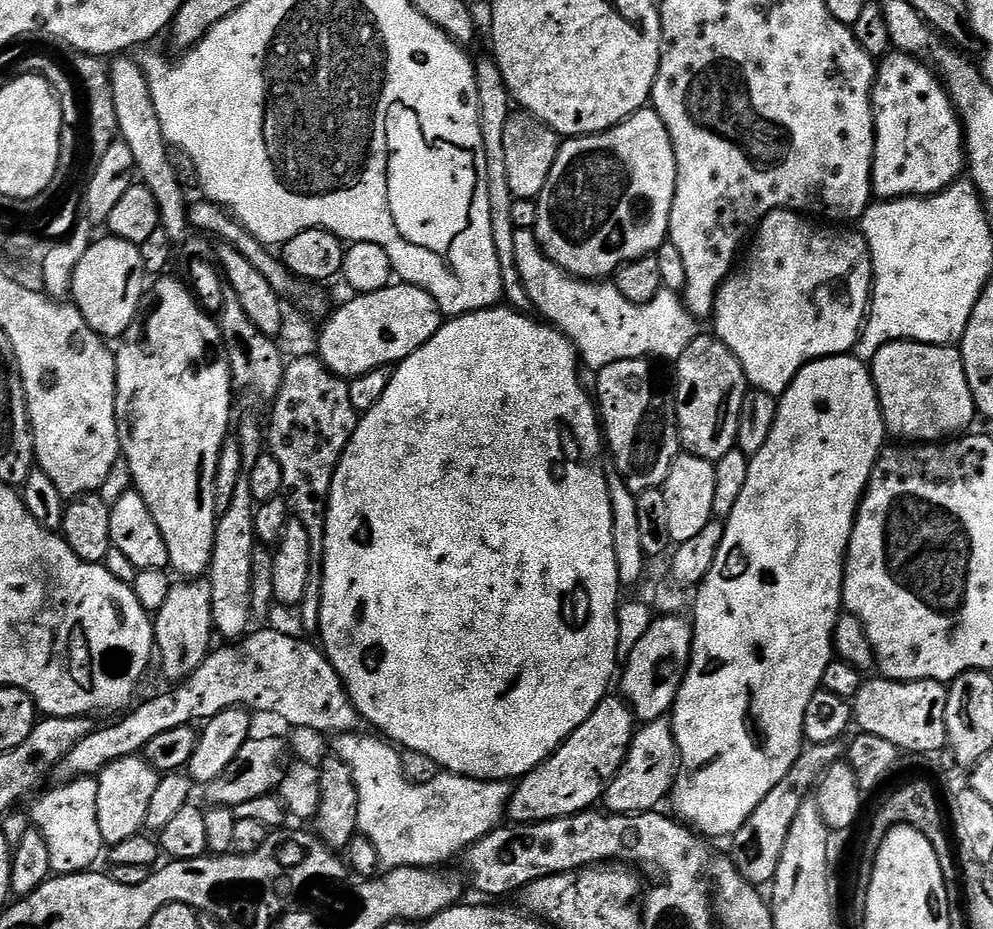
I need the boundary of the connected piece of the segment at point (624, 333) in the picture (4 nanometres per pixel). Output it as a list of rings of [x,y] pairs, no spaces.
[[[517,228],[514,234],[514,255],[518,257],[518,274],[522,274],[522,286],[526,286],[526,294],[530,294],[532,308],[540,311],[539,315],[547,323],[571,340],[585,369],[599,370],[610,366],[610,362],[642,360],[653,358],[652,356],[661,356],[664,360],[675,362],[680,359],[686,346],[690,346],[690,342],[697,338],[698,321],[690,315],[683,299],[675,292],[659,292],[645,304],[629,302],[628,299],[622,298],[622,294],[618,294],[615,283],[582,280],[555,264],[544,253],[542,246],[536,241],[535,231],[531,228]]]

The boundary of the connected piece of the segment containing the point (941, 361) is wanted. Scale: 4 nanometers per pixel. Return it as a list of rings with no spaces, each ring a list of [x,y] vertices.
[[[895,340],[870,362],[872,381],[878,394],[880,409],[884,415],[884,426],[904,442],[944,442],[949,438],[959,437],[967,433],[972,419],[977,419],[976,403],[970,394],[970,382],[966,382],[964,359],[960,357],[960,349],[943,344],[918,344],[914,340]]]

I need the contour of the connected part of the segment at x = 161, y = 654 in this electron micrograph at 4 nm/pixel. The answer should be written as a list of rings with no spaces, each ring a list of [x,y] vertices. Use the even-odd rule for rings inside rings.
[[[192,578],[187,582],[173,583],[170,594],[166,597],[166,603],[162,605],[162,610],[154,613],[154,648],[158,653],[158,664],[164,671],[164,676],[171,682],[183,682],[202,662],[208,657],[210,649],[213,647],[214,629],[212,627],[212,599],[210,598],[210,586],[207,579]]]

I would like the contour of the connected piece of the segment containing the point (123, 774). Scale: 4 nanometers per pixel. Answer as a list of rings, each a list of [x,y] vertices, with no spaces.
[[[140,754],[118,758],[116,762],[110,762],[110,766],[101,770],[96,780],[98,786],[98,830],[102,830],[105,845],[111,846],[118,842],[126,842],[126,838],[141,835],[146,822],[146,810],[150,806],[154,786],[158,786],[159,781],[160,776],[156,769]]]

